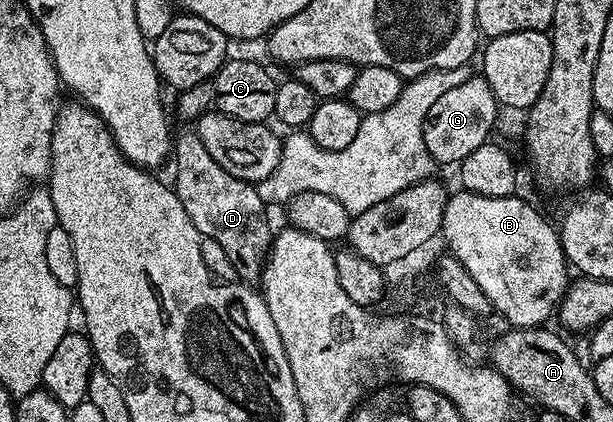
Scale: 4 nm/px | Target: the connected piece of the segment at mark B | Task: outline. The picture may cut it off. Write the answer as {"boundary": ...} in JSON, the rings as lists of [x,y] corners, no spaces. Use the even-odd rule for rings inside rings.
{"boundary":[[[466,191],[452,192],[447,198],[442,240],[447,240],[450,256],[455,257],[473,275],[474,281],[481,286],[481,291],[489,295],[489,303],[496,314],[500,313],[508,326],[516,329],[538,329],[552,320],[557,306],[563,299],[569,284],[569,266],[563,256],[559,242],[559,231],[530,205],[522,201],[519,195],[514,197],[490,197]]]}

